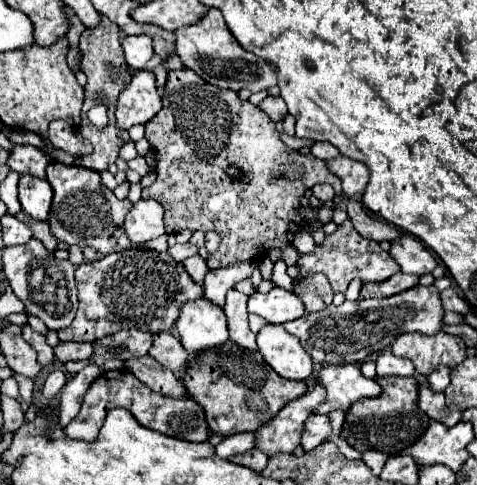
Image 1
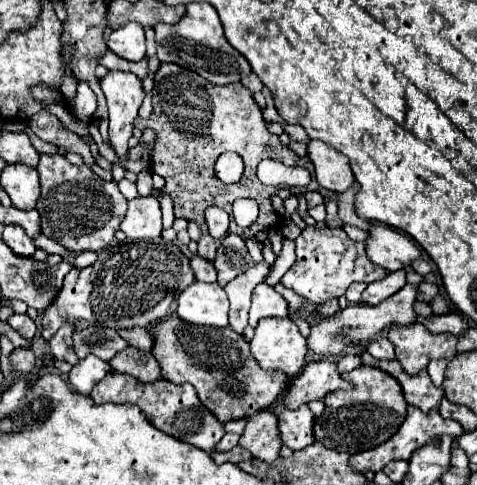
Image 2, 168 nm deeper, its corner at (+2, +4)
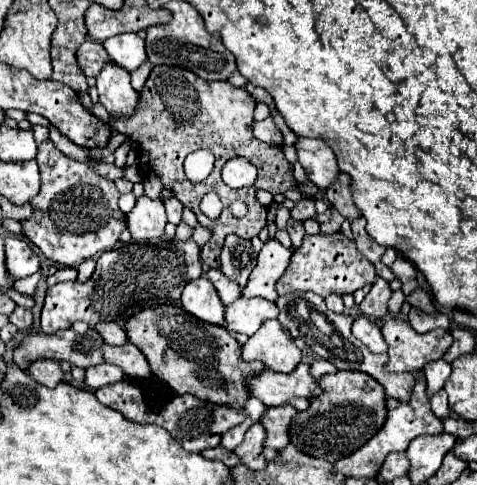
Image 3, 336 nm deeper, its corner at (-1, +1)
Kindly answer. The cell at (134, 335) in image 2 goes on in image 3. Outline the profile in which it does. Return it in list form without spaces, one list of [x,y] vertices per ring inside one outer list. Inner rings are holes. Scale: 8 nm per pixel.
[[[98,322],[98,324],[94,326],[94,330],[104,338],[106,344],[116,344],[116,346],[120,346],[120,344],[126,344],[126,342],[128,342],[124,328],[118,326],[116,322]]]

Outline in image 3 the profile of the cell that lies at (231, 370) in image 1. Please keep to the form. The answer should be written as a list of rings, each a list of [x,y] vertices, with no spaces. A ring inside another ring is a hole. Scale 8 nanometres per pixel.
[[[160,304],[156,308],[138,310],[126,320],[124,330],[128,342],[138,346],[146,356],[150,372],[164,380],[176,394],[192,394],[214,404],[244,406],[248,400],[244,378],[264,370],[260,362],[242,360],[240,344],[224,326],[202,322],[180,304]]]

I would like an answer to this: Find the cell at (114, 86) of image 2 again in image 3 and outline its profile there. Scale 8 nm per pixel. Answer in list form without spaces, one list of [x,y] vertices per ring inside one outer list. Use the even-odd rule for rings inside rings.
[[[114,62],[104,64],[100,74],[96,76],[96,88],[100,104],[116,116],[128,116],[134,114],[134,108],[138,104],[138,92],[130,84],[130,74],[124,72]]]

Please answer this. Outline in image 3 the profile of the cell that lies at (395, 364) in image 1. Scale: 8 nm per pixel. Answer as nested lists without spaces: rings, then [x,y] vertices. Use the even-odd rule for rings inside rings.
[[[364,316],[356,318],[354,324],[352,324],[352,334],[354,334],[362,344],[366,344],[372,352],[376,352],[376,354],[386,354],[388,346],[386,346],[386,342],[384,342],[382,334],[380,334],[380,328],[378,328],[374,322],[370,322],[368,318],[364,318]]]

